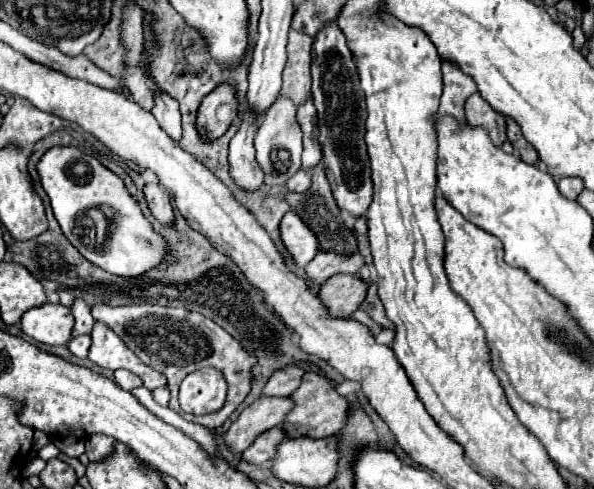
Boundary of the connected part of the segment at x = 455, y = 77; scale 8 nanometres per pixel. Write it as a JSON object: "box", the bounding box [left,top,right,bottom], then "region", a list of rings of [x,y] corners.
{"box":[439,62,477,122],"region":[[[443,62],[443,96],[441,96],[441,106],[439,114],[453,116],[459,122],[465,122],[465,112],[463,104],[465,100],[477,92],[477,84],[471,80],[471,76],[463,74],[455,64]]]}

